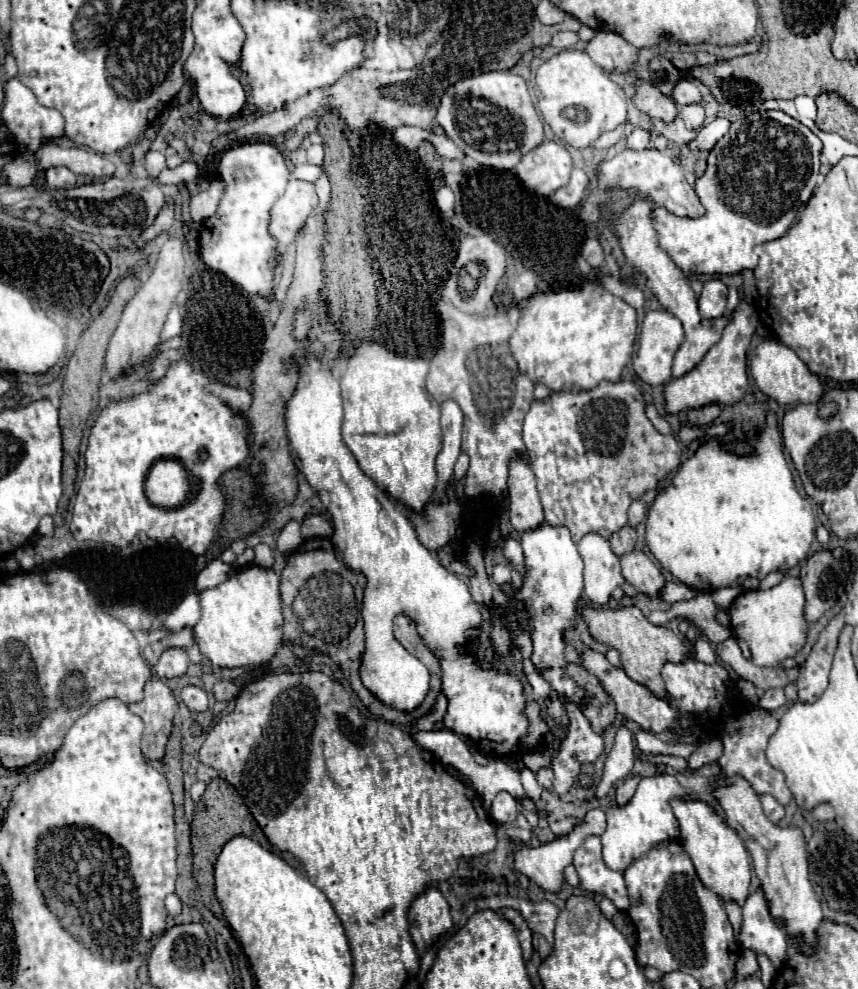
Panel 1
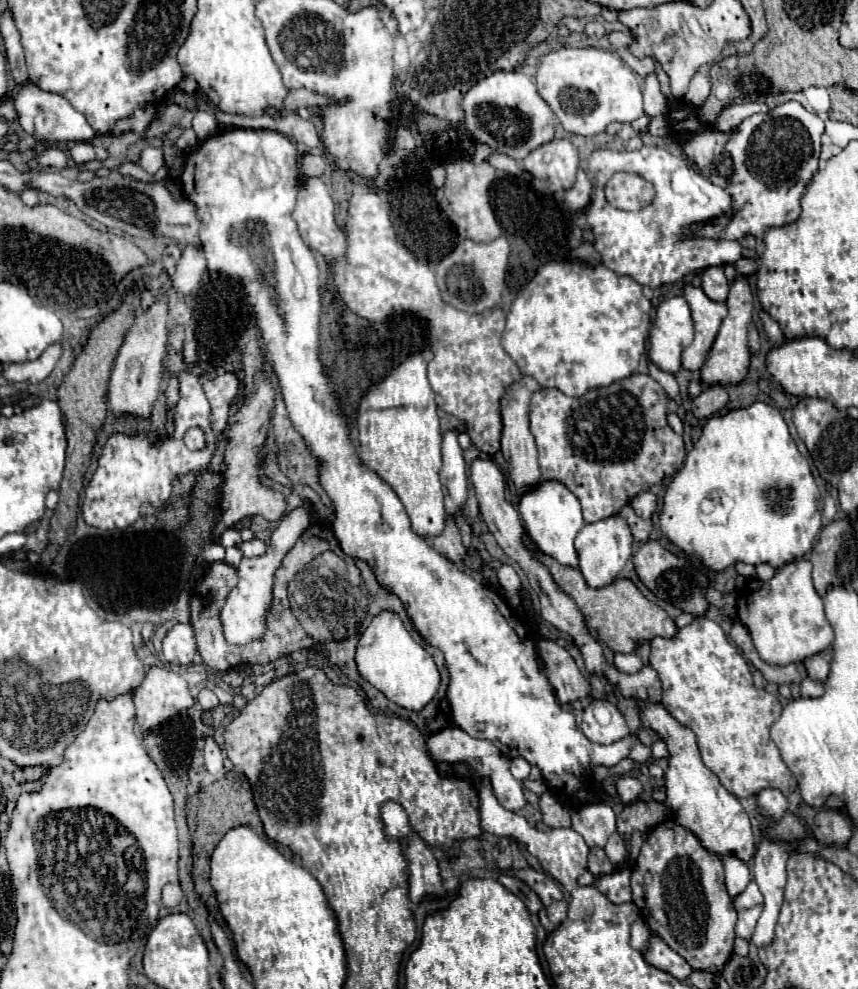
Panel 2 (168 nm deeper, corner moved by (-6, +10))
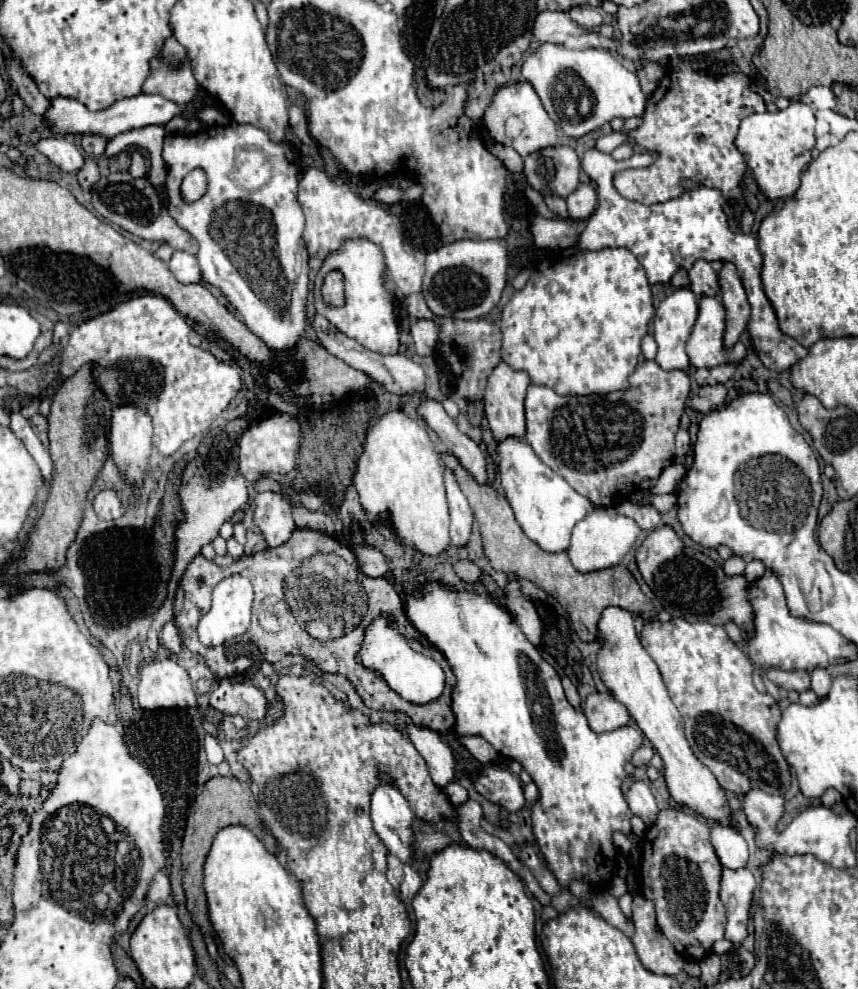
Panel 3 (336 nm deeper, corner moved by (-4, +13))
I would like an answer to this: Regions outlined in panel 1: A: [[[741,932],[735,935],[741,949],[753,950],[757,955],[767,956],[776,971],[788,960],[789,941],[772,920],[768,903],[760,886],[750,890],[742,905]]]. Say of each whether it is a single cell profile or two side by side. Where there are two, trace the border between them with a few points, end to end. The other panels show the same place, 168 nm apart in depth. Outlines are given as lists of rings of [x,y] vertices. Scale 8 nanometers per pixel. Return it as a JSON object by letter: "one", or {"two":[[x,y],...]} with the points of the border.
{"A":"one"}

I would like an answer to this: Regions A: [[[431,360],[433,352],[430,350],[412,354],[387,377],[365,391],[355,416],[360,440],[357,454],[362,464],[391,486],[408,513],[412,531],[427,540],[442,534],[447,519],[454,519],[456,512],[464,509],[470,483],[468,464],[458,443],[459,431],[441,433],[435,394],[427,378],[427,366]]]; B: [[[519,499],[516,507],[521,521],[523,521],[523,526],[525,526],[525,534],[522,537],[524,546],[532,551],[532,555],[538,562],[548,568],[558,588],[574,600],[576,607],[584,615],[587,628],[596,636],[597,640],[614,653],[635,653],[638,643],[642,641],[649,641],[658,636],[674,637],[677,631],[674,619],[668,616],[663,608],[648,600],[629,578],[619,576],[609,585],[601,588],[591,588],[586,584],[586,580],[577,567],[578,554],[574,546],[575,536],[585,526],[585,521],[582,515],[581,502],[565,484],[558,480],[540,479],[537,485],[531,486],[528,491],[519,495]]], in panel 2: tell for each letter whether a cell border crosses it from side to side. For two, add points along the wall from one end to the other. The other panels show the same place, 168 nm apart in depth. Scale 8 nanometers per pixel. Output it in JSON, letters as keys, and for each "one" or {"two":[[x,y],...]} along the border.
{"A":{"two":[[443,433],[440,444],[442,463],[438,479],[444,511],[448,517]]},"B":{"two":[[525,533],[541,551],[553,557],[559,563],[577,567]]}}

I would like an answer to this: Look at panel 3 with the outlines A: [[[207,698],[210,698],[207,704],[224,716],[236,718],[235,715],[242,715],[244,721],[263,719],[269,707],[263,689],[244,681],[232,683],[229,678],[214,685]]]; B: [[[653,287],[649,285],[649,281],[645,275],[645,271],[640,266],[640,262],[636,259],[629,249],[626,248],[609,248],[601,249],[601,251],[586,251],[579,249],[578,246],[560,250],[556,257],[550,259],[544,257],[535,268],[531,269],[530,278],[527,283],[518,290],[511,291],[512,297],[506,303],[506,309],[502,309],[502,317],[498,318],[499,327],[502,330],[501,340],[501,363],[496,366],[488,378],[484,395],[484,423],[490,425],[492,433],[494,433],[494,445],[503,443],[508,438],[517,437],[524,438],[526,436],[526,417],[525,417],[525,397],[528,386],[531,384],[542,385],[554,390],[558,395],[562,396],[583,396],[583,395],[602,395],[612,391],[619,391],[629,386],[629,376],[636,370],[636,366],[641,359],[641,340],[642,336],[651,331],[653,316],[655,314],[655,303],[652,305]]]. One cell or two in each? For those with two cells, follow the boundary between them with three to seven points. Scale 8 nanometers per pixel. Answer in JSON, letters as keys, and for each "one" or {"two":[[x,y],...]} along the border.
{"A":"one","B":{"two":[[502,361],[514,369],[523,370],[528,375],[531,383]]}}

